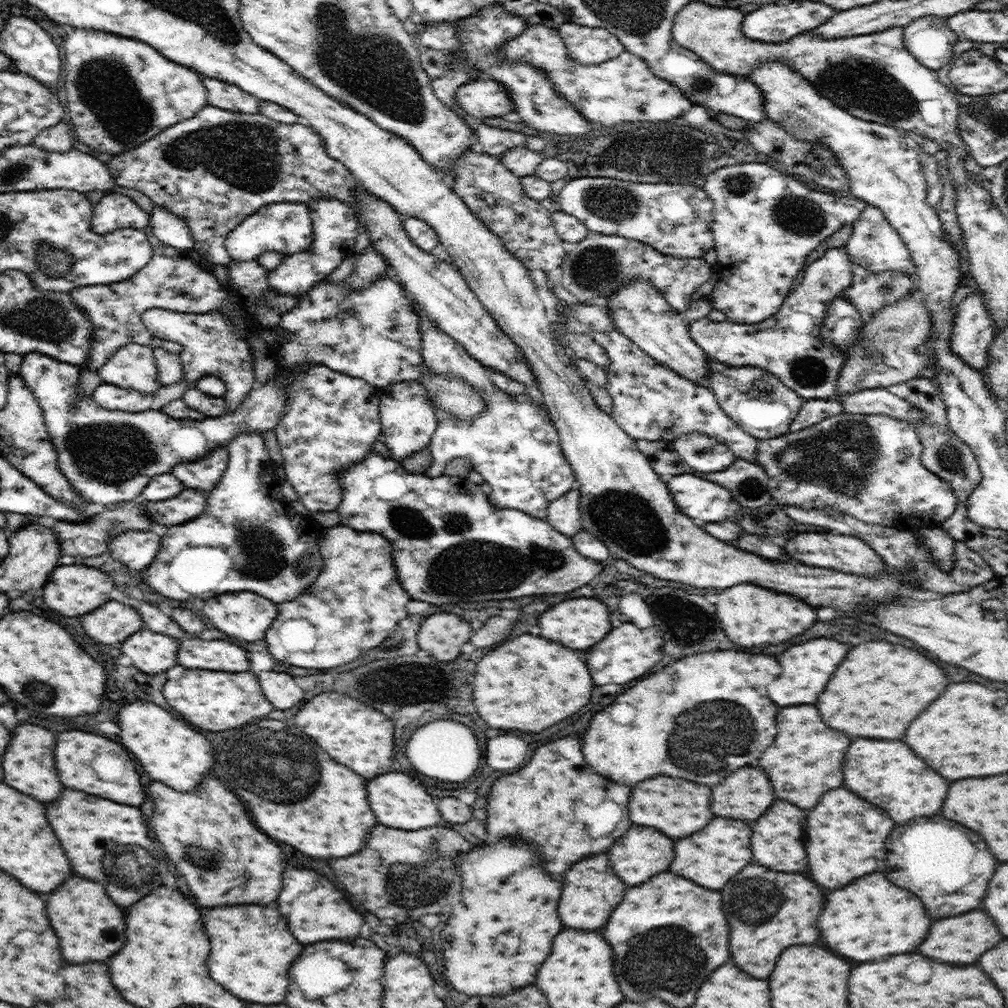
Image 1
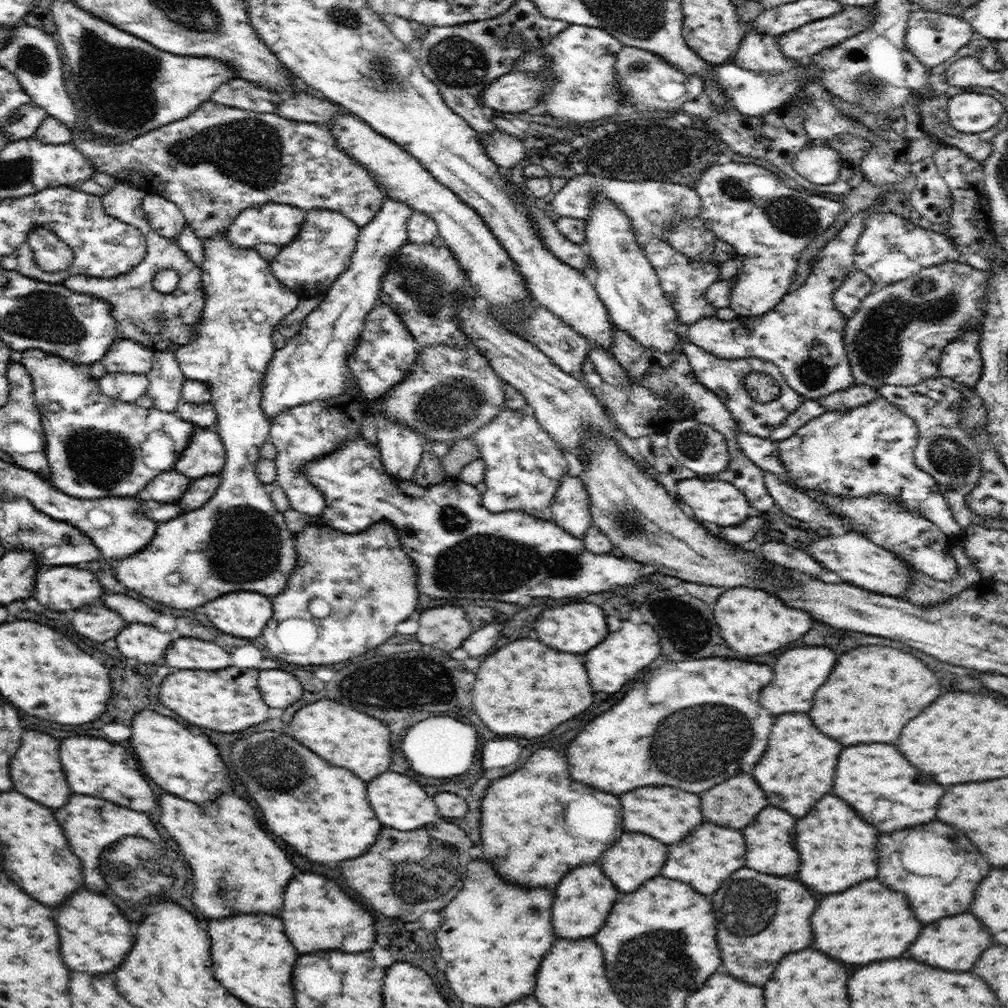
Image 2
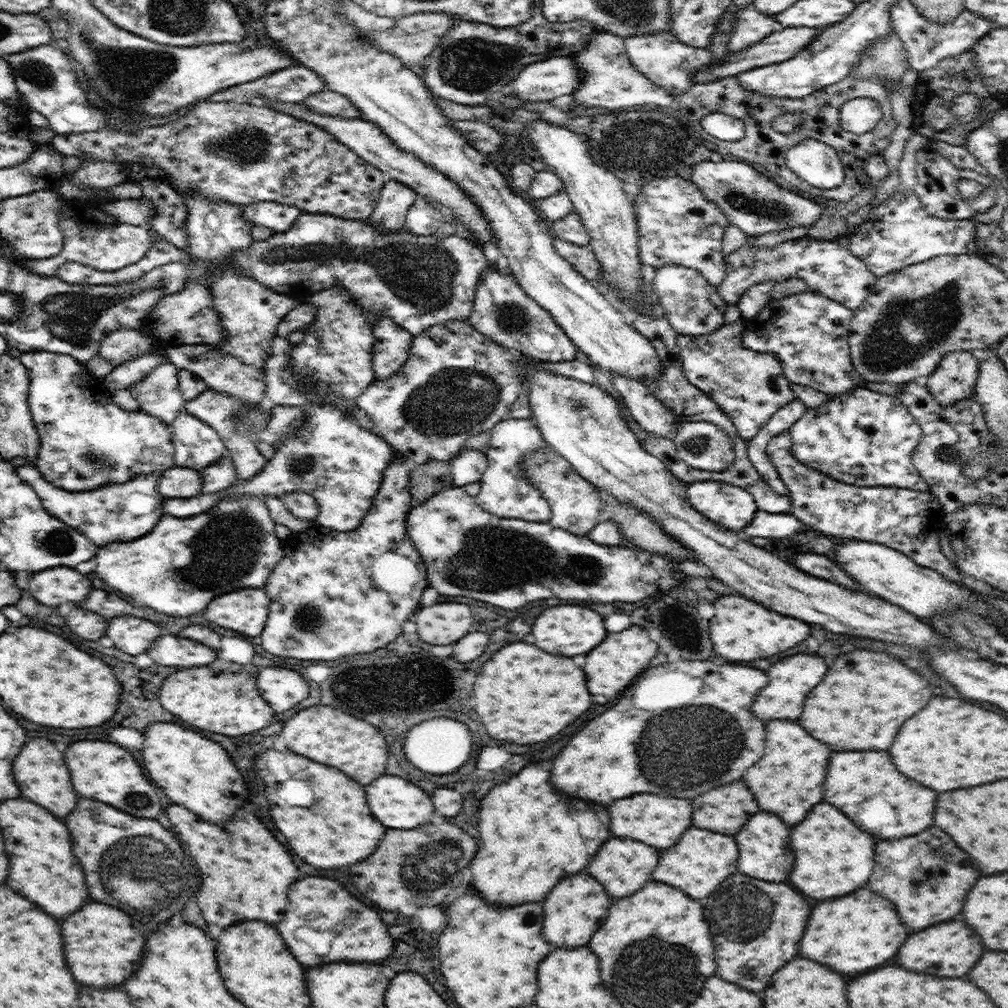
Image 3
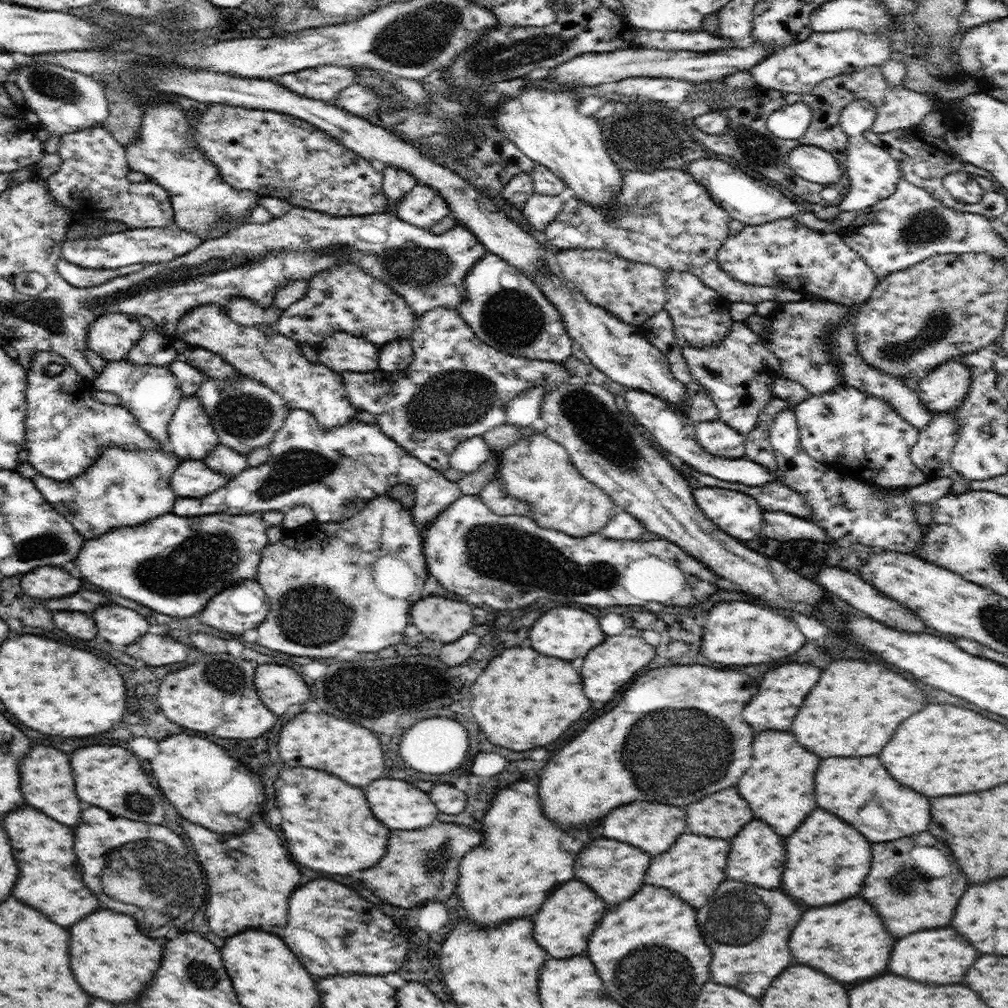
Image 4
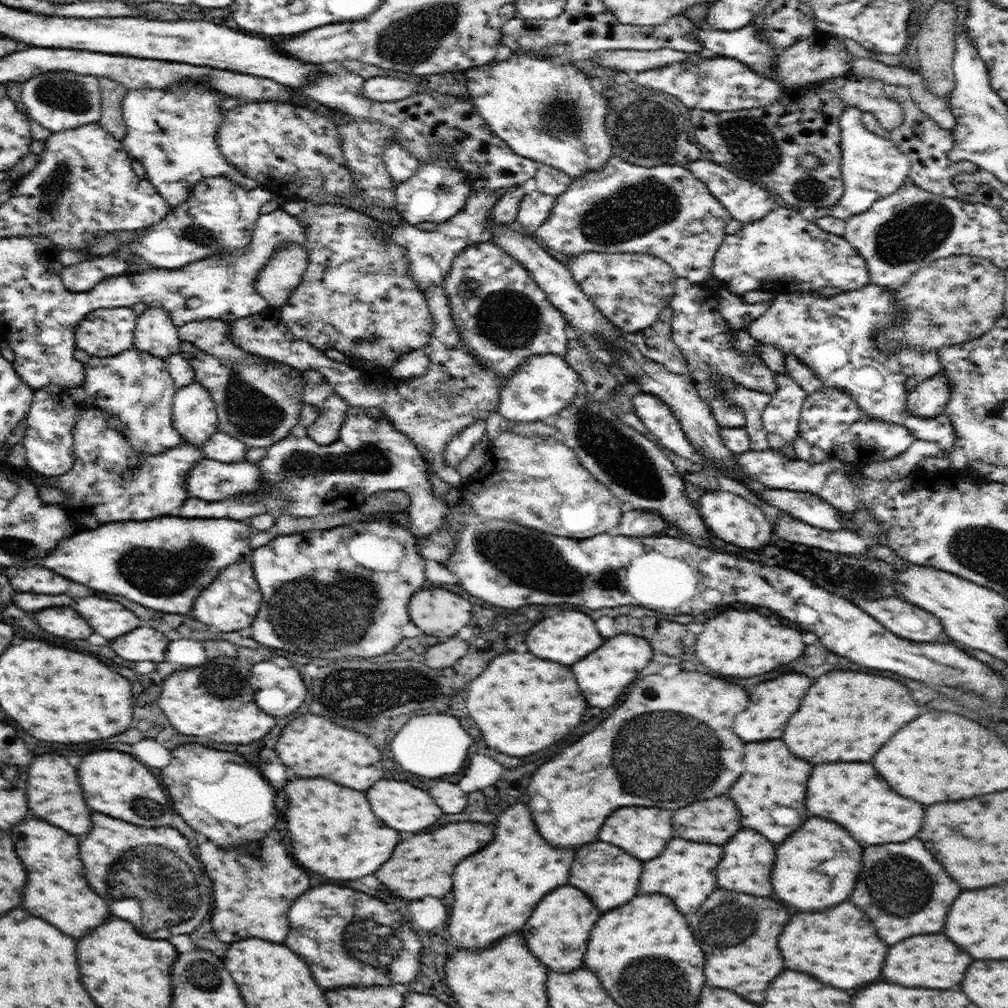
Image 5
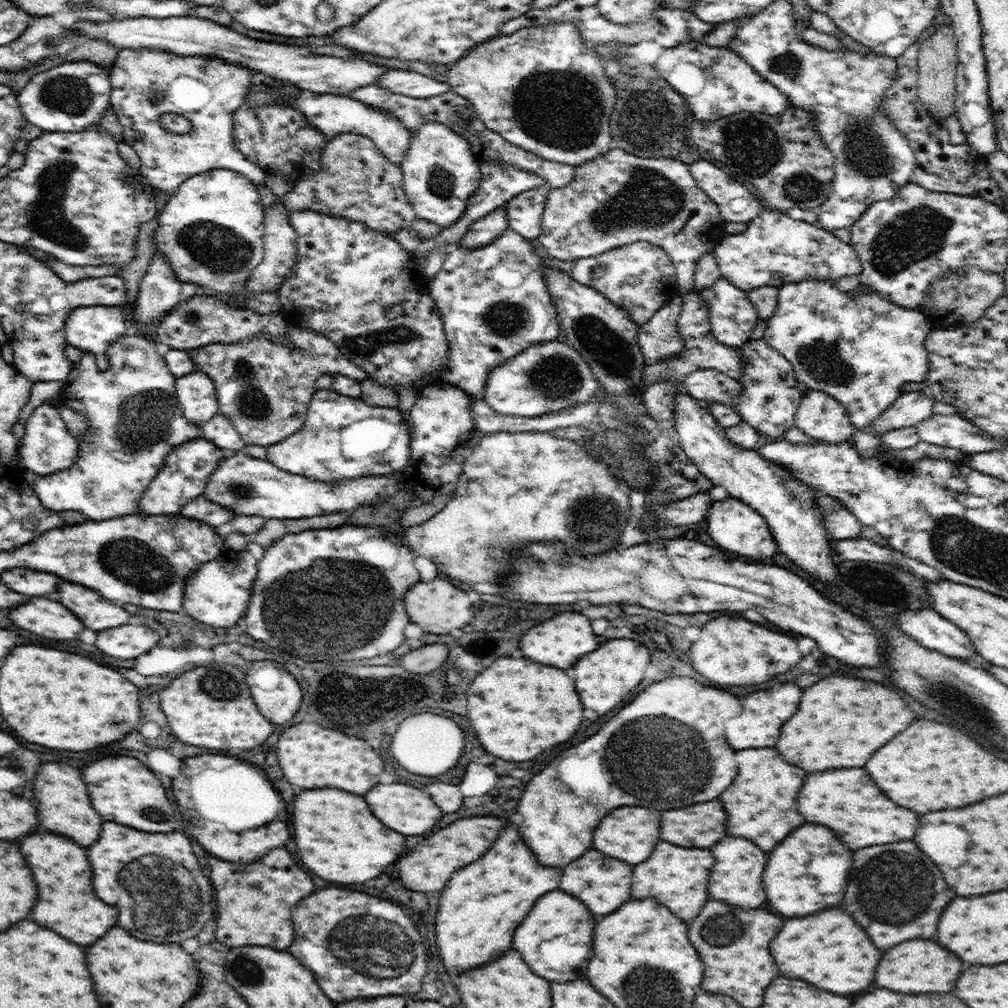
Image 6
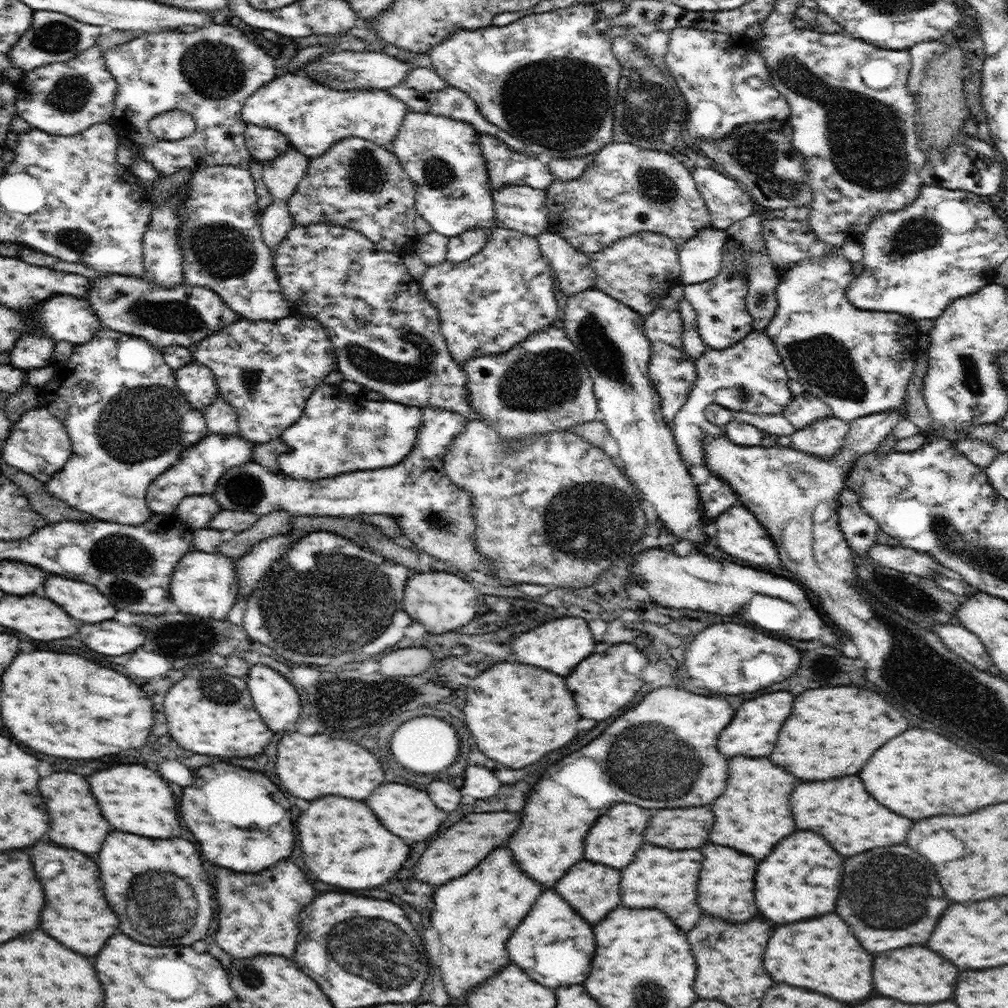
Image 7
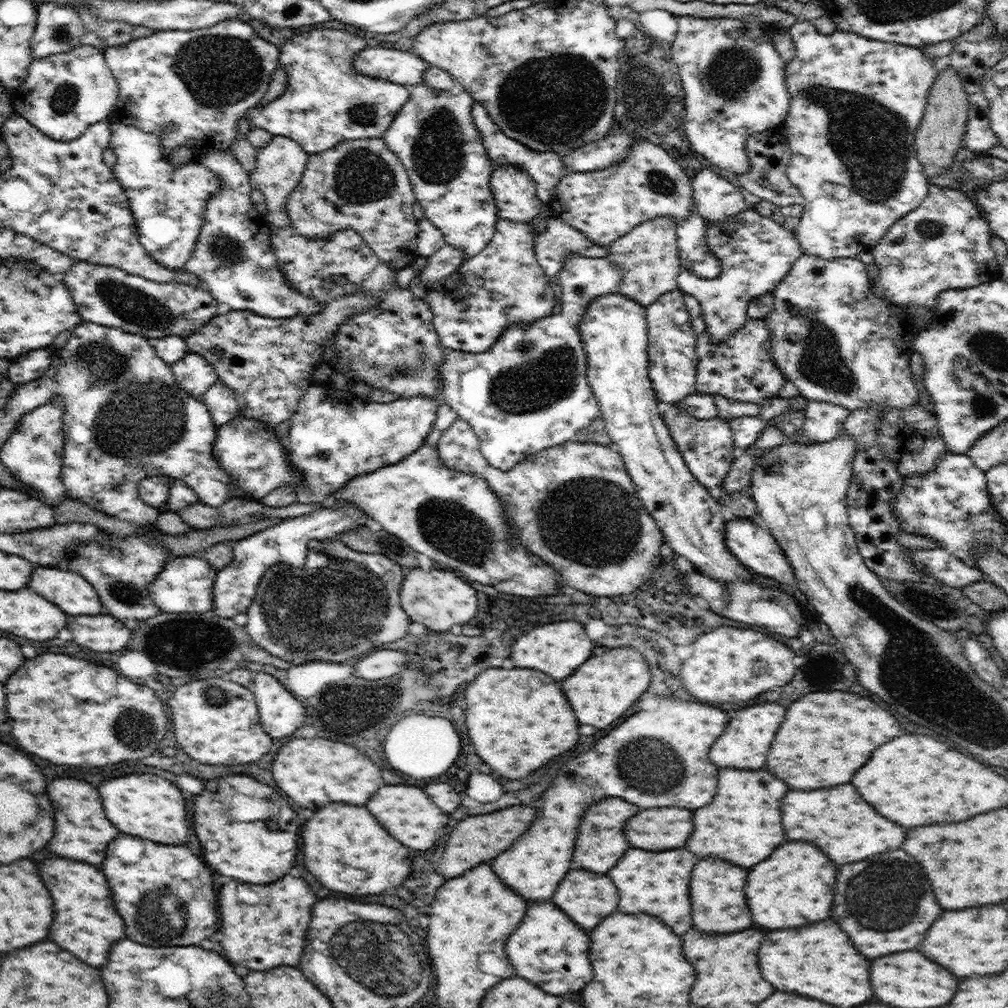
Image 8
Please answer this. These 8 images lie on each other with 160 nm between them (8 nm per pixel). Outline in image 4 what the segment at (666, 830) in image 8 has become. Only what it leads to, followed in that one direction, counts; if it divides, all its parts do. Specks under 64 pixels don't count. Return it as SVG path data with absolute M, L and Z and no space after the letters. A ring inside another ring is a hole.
M736 788L706 796L696 804L688 804L684 810L690 832L714 838L716 832L718 838L734 838L752 820L752 810Z

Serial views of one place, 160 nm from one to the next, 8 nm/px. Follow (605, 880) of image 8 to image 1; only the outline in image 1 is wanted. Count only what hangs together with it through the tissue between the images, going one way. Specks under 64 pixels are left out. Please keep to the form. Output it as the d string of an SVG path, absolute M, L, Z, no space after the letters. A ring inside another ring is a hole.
M632 824L632 828L616 840L616 844L608 852L610 864L614 872L628 884L628 886L638 886L646 882L650 876L664 872L672 860L674 860L674 842L668 840L662 832L656 832L656 828L640 828L638 824Z

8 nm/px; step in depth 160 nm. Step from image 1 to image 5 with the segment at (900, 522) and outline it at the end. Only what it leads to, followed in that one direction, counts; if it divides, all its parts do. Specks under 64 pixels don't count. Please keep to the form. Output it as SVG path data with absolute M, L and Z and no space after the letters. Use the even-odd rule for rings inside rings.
M824 386L805 398L801 408L799 436L829 456L835 456L845 464L855 464L859 469L873 462L896 458L906 452L915 439L904 425L865 415L852 395Z

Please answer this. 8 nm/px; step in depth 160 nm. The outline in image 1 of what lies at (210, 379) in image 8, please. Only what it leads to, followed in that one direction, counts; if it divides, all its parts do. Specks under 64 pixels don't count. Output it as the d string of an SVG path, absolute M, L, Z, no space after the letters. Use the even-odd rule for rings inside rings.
M220 446L210 451L204 458L192 462L182 462L172 467L171 473L184 484L185 487L195 488L202 492L212 492L220 482L227 469L229 452Z

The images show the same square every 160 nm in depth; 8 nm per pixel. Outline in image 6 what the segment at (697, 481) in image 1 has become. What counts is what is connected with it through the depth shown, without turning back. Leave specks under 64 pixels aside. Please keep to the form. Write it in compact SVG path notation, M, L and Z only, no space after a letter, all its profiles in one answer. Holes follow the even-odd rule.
M729 496L725 500L712 501L706 520L707 531L716 542L716 546L722 546L728 552L736 552L740 556L750 556L750 558L770 558L772 554L776 555L778 552L776 541L766 519L737 498Z

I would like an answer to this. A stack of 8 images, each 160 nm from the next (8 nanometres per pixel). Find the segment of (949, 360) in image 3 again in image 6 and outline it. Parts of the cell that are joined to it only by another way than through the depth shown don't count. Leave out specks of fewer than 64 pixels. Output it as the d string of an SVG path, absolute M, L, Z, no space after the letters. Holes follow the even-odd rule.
M926 387L924 391L903 392L865 430L880 436L889 430L914 426L930 418L934 414L935 400L927 395L928 392Z

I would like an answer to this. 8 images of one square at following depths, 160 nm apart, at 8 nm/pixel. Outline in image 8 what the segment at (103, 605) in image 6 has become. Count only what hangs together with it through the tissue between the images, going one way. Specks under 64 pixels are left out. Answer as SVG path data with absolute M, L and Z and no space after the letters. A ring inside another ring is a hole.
M40 566L34 570L28 586L36 594L56 604L66 614L96 616L102 612L102 604L94 588L82 578L81 574Z

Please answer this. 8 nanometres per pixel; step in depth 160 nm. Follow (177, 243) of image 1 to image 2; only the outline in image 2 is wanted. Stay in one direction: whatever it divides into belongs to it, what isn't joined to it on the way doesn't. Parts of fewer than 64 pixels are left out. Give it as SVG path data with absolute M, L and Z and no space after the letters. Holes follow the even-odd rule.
M145 194L142 199L142 212L146 215L152 230L166 239L176 240L182 229L187 226L180 208L164 196Z

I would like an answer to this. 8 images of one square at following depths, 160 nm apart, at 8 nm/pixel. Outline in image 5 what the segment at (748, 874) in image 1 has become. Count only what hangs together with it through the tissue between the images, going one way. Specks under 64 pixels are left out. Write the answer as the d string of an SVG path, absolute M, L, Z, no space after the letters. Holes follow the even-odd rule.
M716 890L708 896L702 908L690 918L690 928L706 954L704 974L710 984L728 988L750 1002L762 1004L766 988L784 970L778 938L788 918L788 908L772 898L758 898L730 890Z

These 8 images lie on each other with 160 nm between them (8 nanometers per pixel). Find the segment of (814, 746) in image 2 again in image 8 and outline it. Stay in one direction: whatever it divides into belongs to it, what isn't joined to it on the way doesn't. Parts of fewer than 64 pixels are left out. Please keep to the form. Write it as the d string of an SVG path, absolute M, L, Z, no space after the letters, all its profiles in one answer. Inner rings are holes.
M720 768L714 802L694 812L694 834L686 842L688 850L698 858L718 856L744 868L766 860L786 840L782 828L782 798L786 792L788 786L766 768L756 772Z

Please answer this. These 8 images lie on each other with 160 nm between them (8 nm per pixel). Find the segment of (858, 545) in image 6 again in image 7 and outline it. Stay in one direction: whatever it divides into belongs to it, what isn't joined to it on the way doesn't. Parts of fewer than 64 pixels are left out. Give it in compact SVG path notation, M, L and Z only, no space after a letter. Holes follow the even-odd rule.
M873 544L873 547L868 549L869 558L872 561L876 561L878 564L882 566L886 566L888 568L908 573L908 574L915 574L916 576L921 577L930 577L934 578L939 572L937 572L938 567L942 567L938 562L936 562L932 556L930 556L926 552L918 552L913 548L906 548L902 545L886 545L886 544Z

